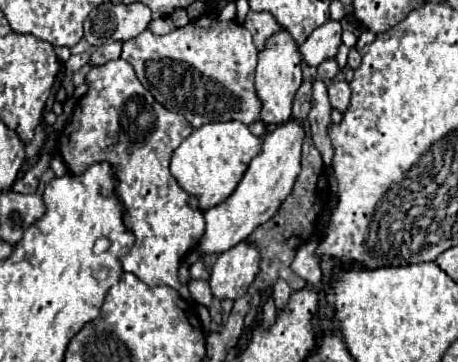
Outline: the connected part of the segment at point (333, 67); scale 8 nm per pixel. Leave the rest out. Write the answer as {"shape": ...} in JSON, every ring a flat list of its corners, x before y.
{"shape":[[329,58,327,62,321,62,318,66,318,77,325,82,333,80,339,72,339,66,337,66,337,60,335,58]]}

